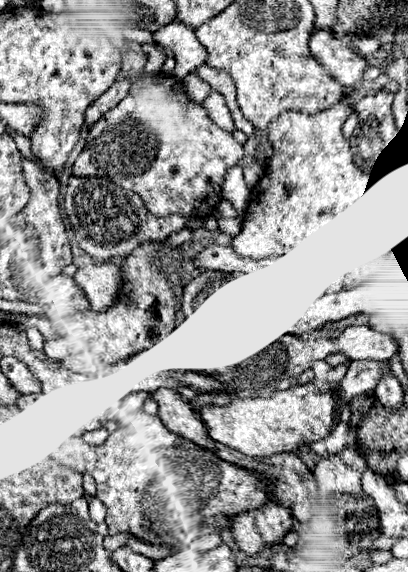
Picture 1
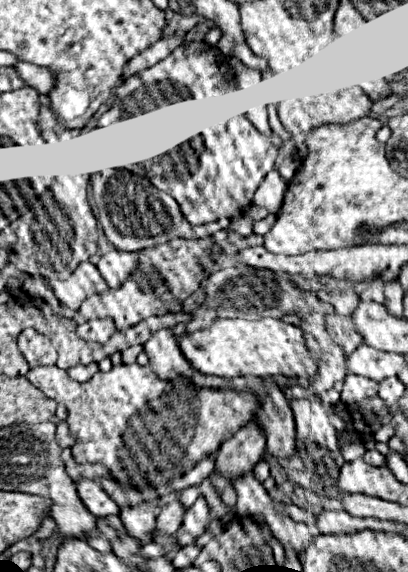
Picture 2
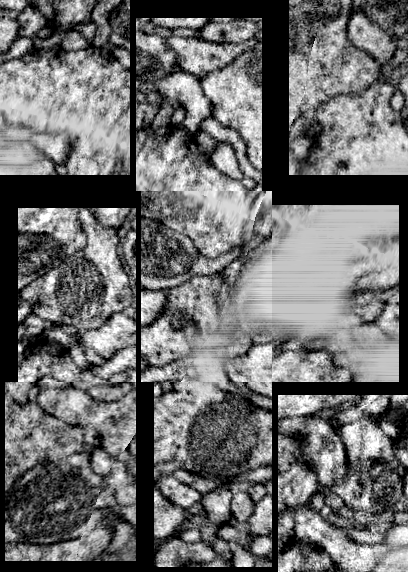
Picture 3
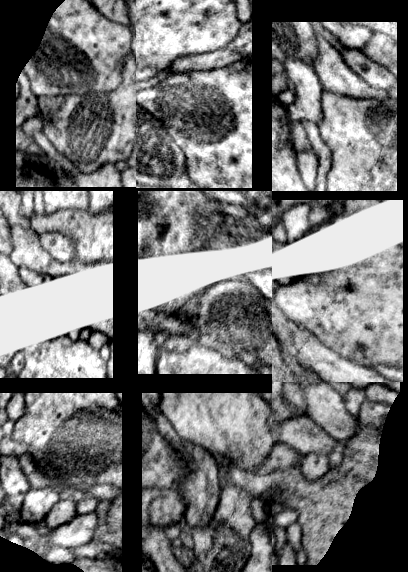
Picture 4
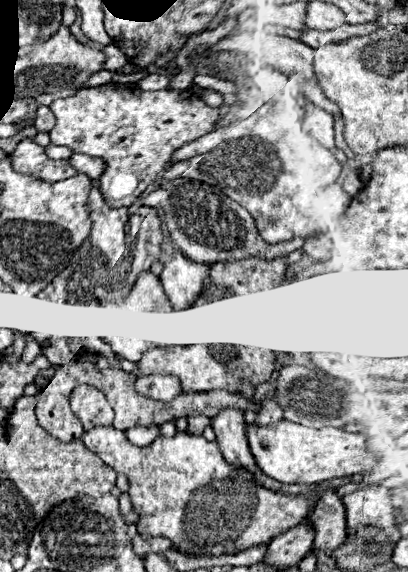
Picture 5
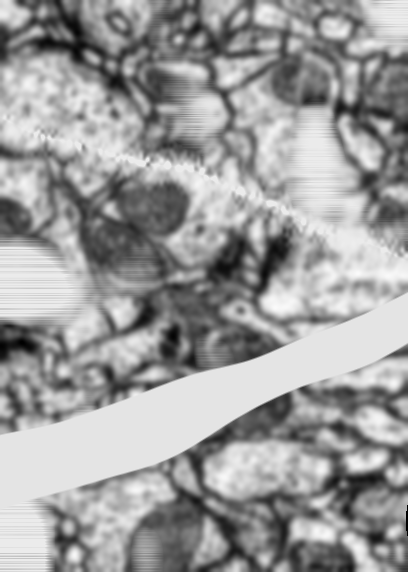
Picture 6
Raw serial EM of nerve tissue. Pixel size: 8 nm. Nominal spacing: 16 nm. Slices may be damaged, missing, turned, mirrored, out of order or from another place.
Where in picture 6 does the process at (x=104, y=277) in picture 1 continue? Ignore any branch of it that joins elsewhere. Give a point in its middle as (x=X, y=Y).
(x=125, y=310)

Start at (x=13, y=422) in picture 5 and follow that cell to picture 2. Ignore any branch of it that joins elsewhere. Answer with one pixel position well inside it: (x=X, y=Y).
(x=3, y=325)

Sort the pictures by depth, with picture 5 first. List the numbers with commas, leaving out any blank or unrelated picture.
5, 2, 3, 4, 1, 6

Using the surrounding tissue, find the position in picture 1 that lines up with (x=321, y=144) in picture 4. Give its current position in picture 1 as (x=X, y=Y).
(x=216, y=75)

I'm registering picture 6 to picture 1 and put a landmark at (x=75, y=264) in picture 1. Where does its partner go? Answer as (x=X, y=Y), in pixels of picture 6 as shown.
(x=99, y=292)

